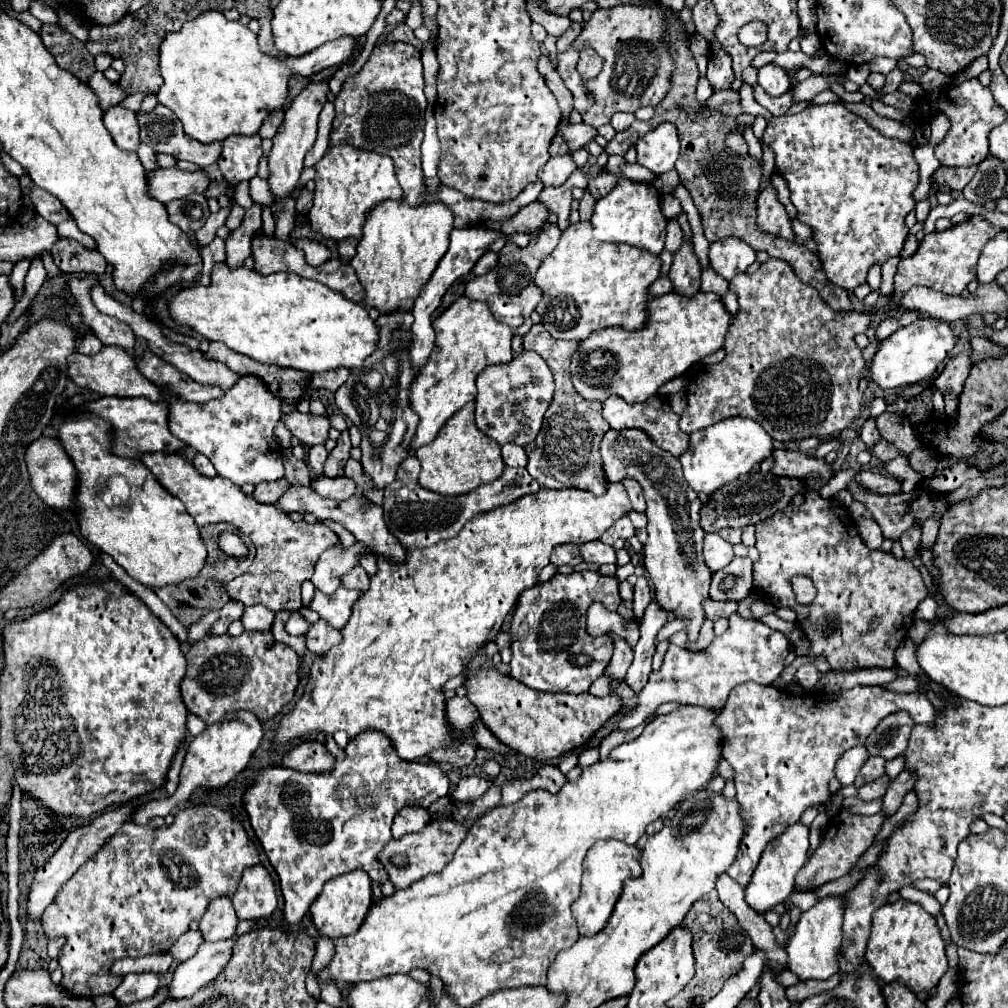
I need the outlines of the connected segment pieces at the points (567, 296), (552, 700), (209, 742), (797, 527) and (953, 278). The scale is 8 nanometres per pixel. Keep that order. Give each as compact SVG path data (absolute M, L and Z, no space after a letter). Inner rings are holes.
M580 221L562 231L558 247L542 261L536 273L534 283L546 299L538 303L536 311L546 331L556 339L584 341L592 331L608 325L640 329L648 319L650 285L660 277L660 267L658 255L626 243L602 243L594 239L592 225ZM570 299L576 303L576 313L572 313Z
M478 669L476 673L468 673L466 679L464 679L464 687L468 691L466 697L480 711L480 719L484 721L484 725L502 743L506 743L514 751L518 751L526 757L532 757L536 761L556 759L556 757L562 757L562 755L574 751L574 747L580 747L584 741L588 741L612 715L616 715L620 711L620 699L616 699L614 695L598 699L590 693L580 693L580 695L574 695L574 693L544 693L544 691L524 687L522 683L518 683L510 675L500 673L498 669Z
M234 719L234 721L222 721L222 723L208 725L204 733L196 735L196 739L192 739L188 743L186 757L184 757L184 763L182 763L180 785L178 785L178 791L174 795L178 795L178 799L182 803L182 801L188 801L190 795L196 789L212 791L212 789L218 789L218 787L226 785L240 771L246 769L250 757L258 749L261 740L262 724L258 719L250 724Z
M816 491L804 493L804 503L800 507L788 505L772 517L756 523L756 549L760 551L760 561L754 563L756 593L776 607L792 607L798 611L798 623L808 621L808 631L814 627L814 635L808 635L808 639L814 643L810 643L806 657L824 657L830 665L830 671L872 667L890 669L896 665L894 651L908 637L918 603L928 597L928 587L912 561L896 559L892 553L882 549L868 549L846 507L838 503L836 515L834 501L822 499ZM794 575L806 575L812 579L818 595L810 605L798 605L790 587L790 577Z
M976 215L942 233L934 231L934 233L924 235L918 251L908 259L900 259L900 263L898 263L894 297L900 301L900 297L914 285L926 285L936 291L944 291L946 295L960 295L968 287L972 277L976 277L976 263L978 263L978 255L980 255L982 247L998 231L1000 231L998 227L990 225L984 217Z

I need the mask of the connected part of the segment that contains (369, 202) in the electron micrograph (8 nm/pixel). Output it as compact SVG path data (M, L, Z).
M336 145L328 147L326 155L314 165L316 169L316 191L314 205L308 213L312 229L336 241L354 237L362 237L362 227L366 221L366 213L372 205L378 205L386 199L398 201L402 197L402 187L394 173L394 163L388 155L370 153L364 149L356 149L352 145Z

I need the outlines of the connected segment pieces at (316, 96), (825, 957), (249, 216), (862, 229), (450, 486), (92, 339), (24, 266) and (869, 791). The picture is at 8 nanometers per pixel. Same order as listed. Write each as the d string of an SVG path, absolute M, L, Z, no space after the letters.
M310 81L292 101L290 109L286 109L284 113L284 121L276 133L276 139L274 139L274 147L272 147L272 153L268 157L268 163L270 163L270 177L268 177L268 183L270 183L270 189L274 193L274 197L288 197L290 191L296 187L298 179L300 179L300 173L302 173L302 167L304 167L304 155L306 151L314 145L316 141L316 133L318 133L318 115L324 107L324 103L328 101L328 93L330 93L330 87L328 87L328 81L320 81L320 83L314 83Z
M826 897L818 901L812 909L804 911L800 915L800 921L796 925L796 933L786 943L786 967L792 971L800 981L808 979L828 979L834 973L838 973L838 947L842 943L842 899L838 897Z
M254 203L248 211L246 211L246 217L242 221L242 225L238 229L232 229L226 237L226 265L230 269L236 269L236 267L242 267L244 259L250 257L250 241L252 241L252 235L262 227L262 219L260 219L260 213L262 213L262 205Z
M840 103L806 107L796 115L772 117L762 139L776 153L778 173L788 181L800 221L812 229L812 239L830 283L852 291L866 283L872 265L882 265L890 257L900 255L910 233L904 217L916 205L912 193L918 185L918 163L914 159L914 149L908 143L884 137L878 129L868 125L866 119L850 113Z
M468 403L460 411L456 411L456 415L442 427L440 435L432 443L416 449L414 455L422 463L420 485L440 495L468 493L480 483L490 483L492 479L498 479L498 475L506 467L500 459L500 445L476 427L474 403Z
M86 333L84 337L80 337L76 341L76 351L82 353L82 355L96 355L96 351L100 351L100 349L102 349L102 343L92 333Z
M22 257L14 263L14 269L10 273L10 283L16 289L16 299L20 299L24 293L24 277L28 273L28 267L30 267L30 257Z
M884 773L880 779L876 779L874 783L868 783L868 785L864 785L864 787L860 787L860 799L864 799L864 801L872 801L872 799L878 799L878 797L882 797L884 793L886 793L886 789L888 789L888 785L890 785L890 777L888 777L888 773Z

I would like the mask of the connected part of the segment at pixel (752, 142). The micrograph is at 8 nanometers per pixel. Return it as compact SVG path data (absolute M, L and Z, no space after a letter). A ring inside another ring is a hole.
M746 125L743 134L744 139L748 145L749 154L756 159L762 158L762 148L752 131L752 125Z

